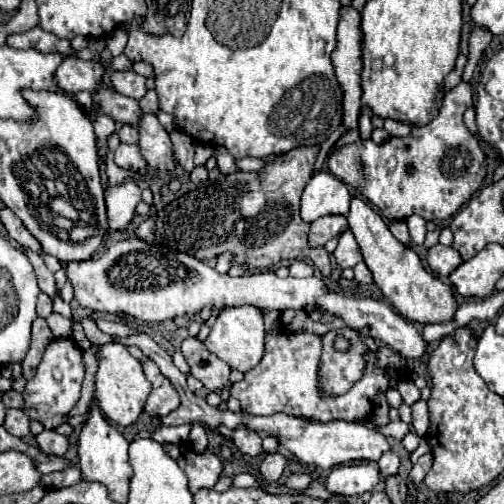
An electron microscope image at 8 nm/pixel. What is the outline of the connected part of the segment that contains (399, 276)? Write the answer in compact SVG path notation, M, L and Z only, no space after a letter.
M361 199L351 201L351 211L347 215L349 229L357 239L357 245L363 253L363 261L373 273L375 285L381 289L381 293L391 301L391 305L411 321L419 323L441 323L453 319L457 311L457 301L453 297L453 291L449 285L445 285L441 279L437 279L433 273L429 273L419 255L407 247L401 245L391 231L387 229L385 221L377 211L373 211L369 205L365 205Z

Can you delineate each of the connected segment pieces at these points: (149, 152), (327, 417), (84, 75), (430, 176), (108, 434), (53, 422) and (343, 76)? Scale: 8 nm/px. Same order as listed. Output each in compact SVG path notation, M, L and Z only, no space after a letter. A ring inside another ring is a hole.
M143 113L137 131L139 131L141 155L147 161L147 165L155 171L173 169L175 161L171 153L171 141L163 125L157 121L157 117L153 113Z
M279 325L265 335L265 355L261 363L245 373L243 381L231 387L231 395L241 403L241 409L249 415L273 415L285 413L293 417L313 419L317 423L329 421L367 421L371 411L375 409L375 397L379 393L387 393L389 389L397 389L399 381L411 369L407 361L397 355L393 349L381 345L377 351L365 351L365 373L345 395L325 395L319 387L319 371L321 371L321 335L309 331L287 331L285 325ZM387 373L395 373L395 379L389 379Z
M67 57L55 71L57 85L69 93L77 95L79 91L95 91L103 77L103 65L95 61L83 61L77 57Z
M461 81L457 87L453 87L439 109L439 115L431 119L427 125L413 127L407 137L389 137L383 143L373 143L371 139L359 139L351 145L343 145L333 149L329 155L327 167L329 171L339 177L343 183L357 189L365 199L369 199L389 221L405 221L411 215L421 215L425 221L443 221L455 215L461 205L465 205L471 195L481 187L483 177L487 173L485 167L485 153L479 145L479 141L473 137L473 133L463 123L463 113L473 103L471 85Z
M93 401L87 423L83 425L83 431L79 437L79 469L81 469L83 481L103 483L109 489L109 497L117 503L127 503L129 479L133 477L127 449L129 449L129 443L125 441L125 437L111 423L105 421L105 417L101 415L101 411L97 407L97 401Z
M53 339L37 365L35 375L27 381L23 391L23 411L31 421L39 421L45 429L57 429L69 421L69 411L77 405L81 383L85 377L83 351L73 339Z
M341 9L341 19L337 27L337 49L331 59L335 65L337 79L343 87L343 123L349 129L357 127L357 117L361 111L361 15L353 9Z

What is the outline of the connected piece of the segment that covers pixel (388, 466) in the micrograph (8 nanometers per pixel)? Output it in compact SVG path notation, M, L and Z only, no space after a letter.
M389 453L389 455L383 455L379 459L379 469L383 473L383 477L391 477L391 475L397 475L399 471L399 457L395 453Z

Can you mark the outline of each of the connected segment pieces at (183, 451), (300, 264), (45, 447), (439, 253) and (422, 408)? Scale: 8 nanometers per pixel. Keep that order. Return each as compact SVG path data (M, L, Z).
M163 443L163 449L187 473L191 493L197 493L203 487L213 487L217 483L223 465L213 451L207 449L203 453L197 453L189 445L171 445L171 443Z
M295 261L289 265L289 271L291 271L291 277L311 277L313 275L313 267L305 261Z
M43 431L35 439L37 439L37 445L41 447L41 451L45 451L49 455L65 455L65 451L69 447L67 437L59 435L57 431Z
M435 245L435 247L427 249L427 263L433 273L447 277L455 267L461 265L461 255L453 247Z
M421 399L421 401L417 401L411 409L413 409L413 427L415 427L417 435L419 435L419 437L423 437L423 435L427 433L427 429L429 429L429 413L427 413L427 403Z

